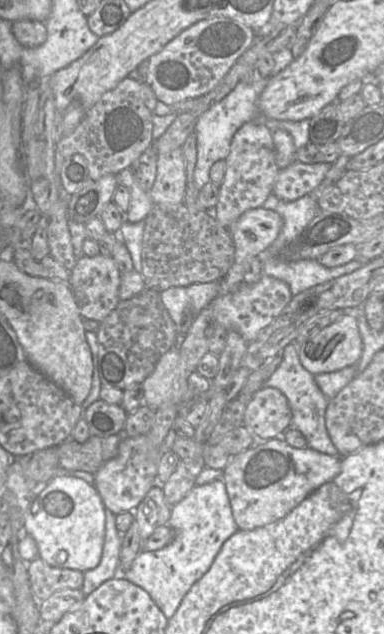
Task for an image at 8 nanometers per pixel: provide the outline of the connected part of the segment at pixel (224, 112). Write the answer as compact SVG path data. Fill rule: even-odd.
M286 47L272 54L275 62L274 68L268 77L254 81L252 84L238 82L235 88L221 101L211 106L201 114L196 121L194 133L197 138L197 162L194 169L194 182L198 189L202 189L210 180L210 169L212 165L225 160L231 150L232 139L237 130L247 122L260 123L268 127L272 132L277 129L286 130L293 138L296 149L299 149L310 142L309 127L311 119L301 121L283 121L267 118L258 107L258 100L261 93L268 85L271 78L284 70L293 60L291 49Z

